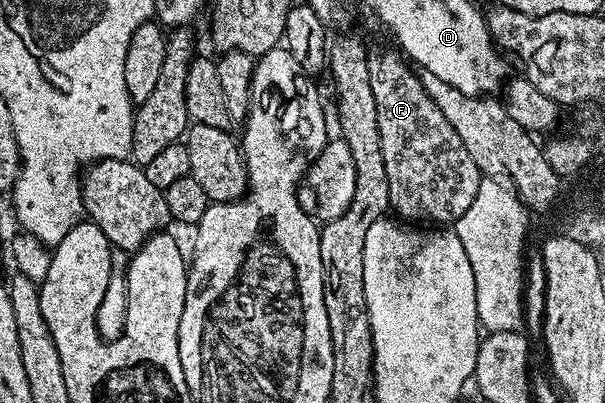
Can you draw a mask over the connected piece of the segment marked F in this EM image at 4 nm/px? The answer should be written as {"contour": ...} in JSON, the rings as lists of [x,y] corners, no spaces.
{"contour":[[[373,51],[368,57],[368,65],[370,87],[374,89],[374,102],[378,106],[378,134],[382,142],[382,158],[386,161],[391,211],[408,222],[433,220],[436,226],[451,225],[462,218],[466,210],[470,210],[470,202],[474,202],[474,194],[478,194],[482,179],[478,166],[474,166],[474,158],[470,158],[470,150],[462,146],[454,126],[450,126],[450,122],[442,116],[442,110],[438,110],[426,94],[423,79],[412,73],[413,65],[399,51]]]}

